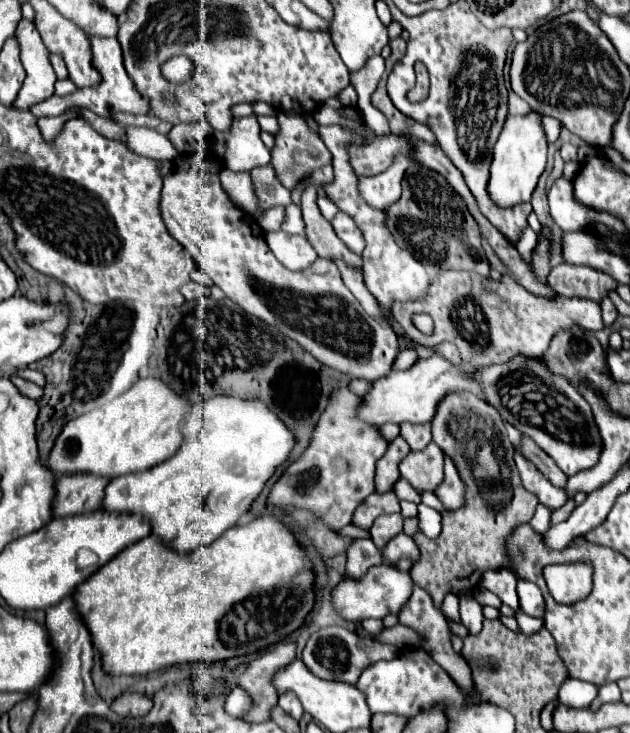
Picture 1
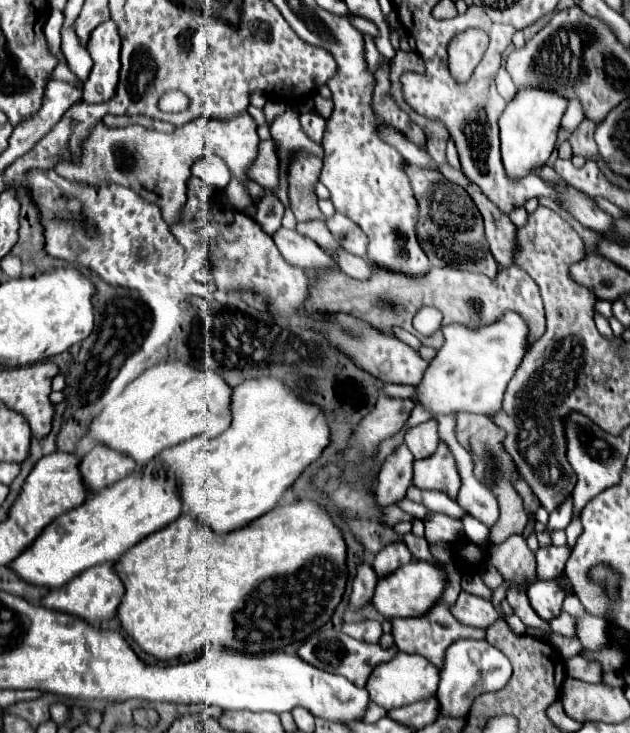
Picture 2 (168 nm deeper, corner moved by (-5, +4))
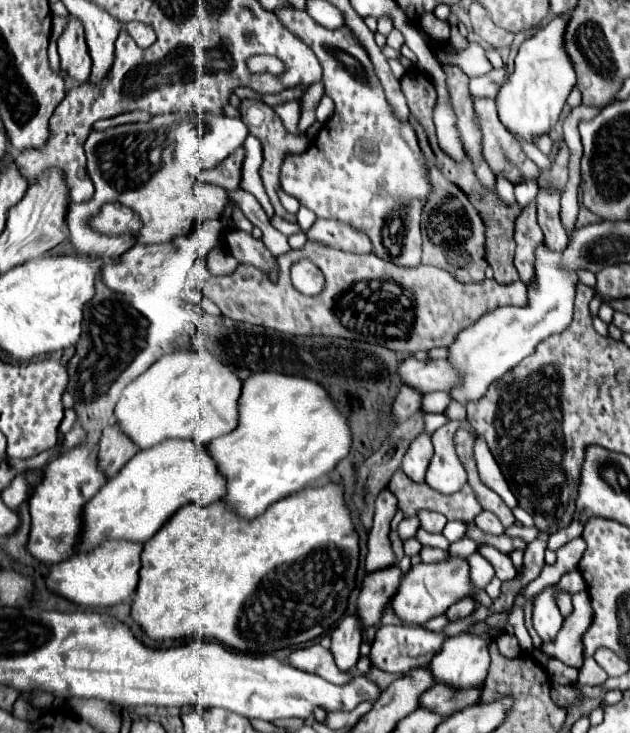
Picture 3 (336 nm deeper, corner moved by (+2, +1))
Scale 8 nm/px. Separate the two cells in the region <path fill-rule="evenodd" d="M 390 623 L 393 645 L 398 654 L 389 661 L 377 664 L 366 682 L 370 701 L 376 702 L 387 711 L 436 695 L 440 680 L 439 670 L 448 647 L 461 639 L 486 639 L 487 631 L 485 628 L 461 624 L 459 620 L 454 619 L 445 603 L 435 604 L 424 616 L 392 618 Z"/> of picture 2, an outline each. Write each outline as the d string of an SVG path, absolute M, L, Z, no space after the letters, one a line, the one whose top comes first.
M437 603L430 612L424 616L415 618L392 618L391 634L393 636L393 645L398 653L405 655L418 655L422 659L428 660L434 666L441 667L448 651L448 647L453 642L461 639L472 638L477 640L486 639L486 629L466 626L459 620L454 619L453 614L449 612L445 603Z
M398 653L389 661L377 664L377 667L373 669L366 682L370 701L376 702L388 711L426 700L426 697L436 695L440 680L439 670L440 667L434 666L426 659L422 659L422 656Z

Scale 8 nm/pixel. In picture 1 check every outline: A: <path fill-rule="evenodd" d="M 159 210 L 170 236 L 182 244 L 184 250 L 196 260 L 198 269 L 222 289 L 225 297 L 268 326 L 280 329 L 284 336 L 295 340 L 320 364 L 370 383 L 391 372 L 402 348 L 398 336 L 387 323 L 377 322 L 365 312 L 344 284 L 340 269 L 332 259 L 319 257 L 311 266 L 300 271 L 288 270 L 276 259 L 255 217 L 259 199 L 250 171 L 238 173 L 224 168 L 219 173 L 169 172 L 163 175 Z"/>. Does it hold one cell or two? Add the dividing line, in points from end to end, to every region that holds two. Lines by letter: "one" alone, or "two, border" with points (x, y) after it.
A: two, border (219, 173), (220, 183), (227, 195), (235, 203), (254, 215)

